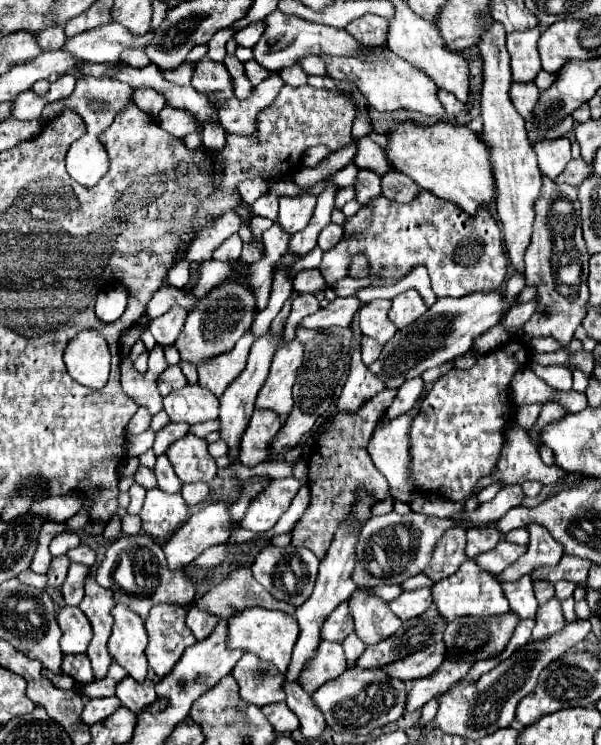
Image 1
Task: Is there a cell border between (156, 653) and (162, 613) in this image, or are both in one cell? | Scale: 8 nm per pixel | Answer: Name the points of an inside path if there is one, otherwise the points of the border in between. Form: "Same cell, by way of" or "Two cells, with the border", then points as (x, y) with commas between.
Same cell, by way of (155, 631)

